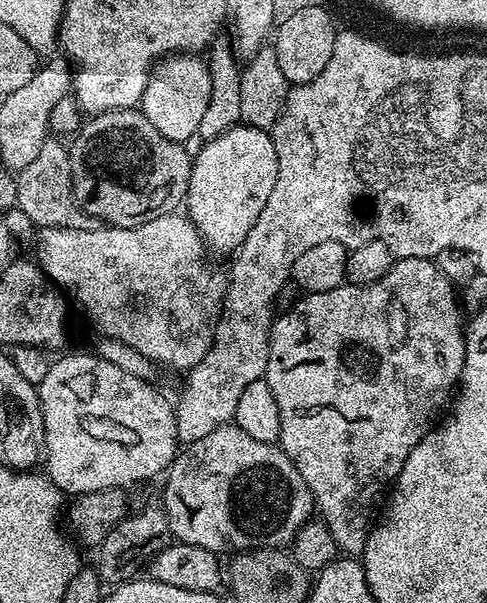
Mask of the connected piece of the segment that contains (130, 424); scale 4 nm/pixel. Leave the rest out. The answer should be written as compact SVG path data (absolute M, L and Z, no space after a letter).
M86 352L55 359L48 370L48 378L36 386L46 435L45 475L61 492L69 495L71 492L74 498L105 488L130 490L133 484L142 484L153 476L161 477L180 451L175 405L166 401L165 394L153 388L150 380L136 378L112 362Z

